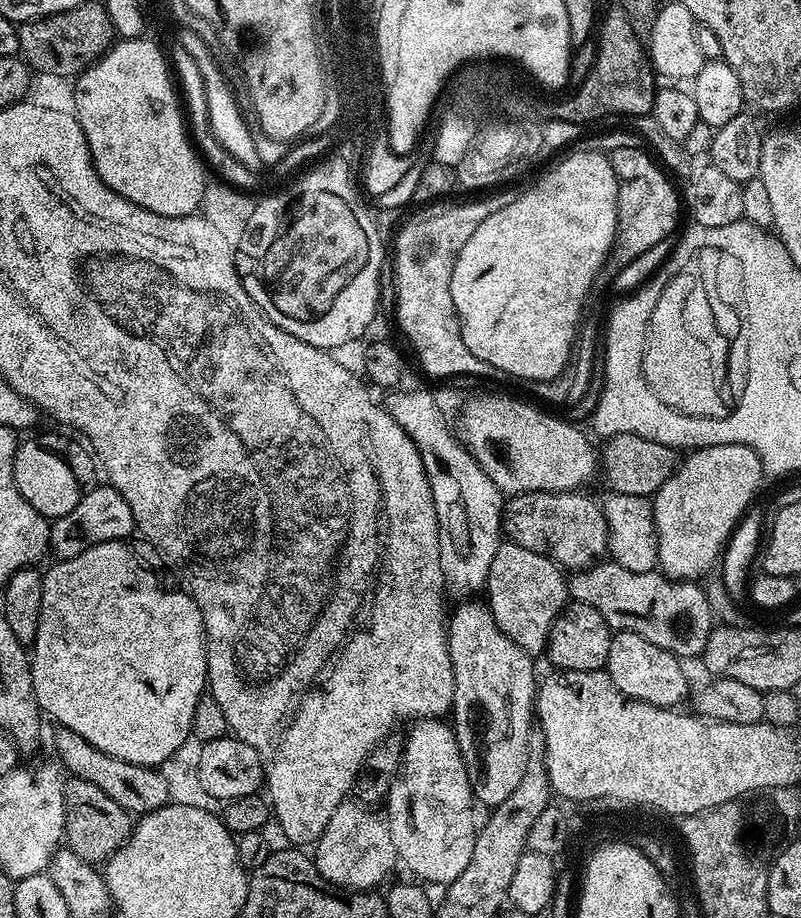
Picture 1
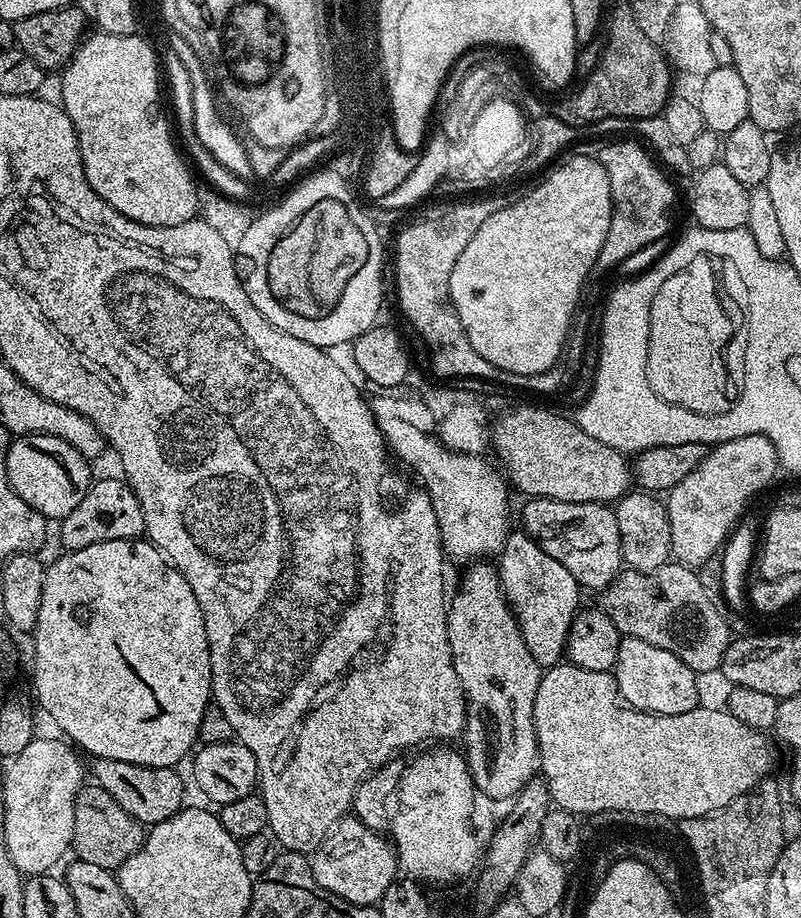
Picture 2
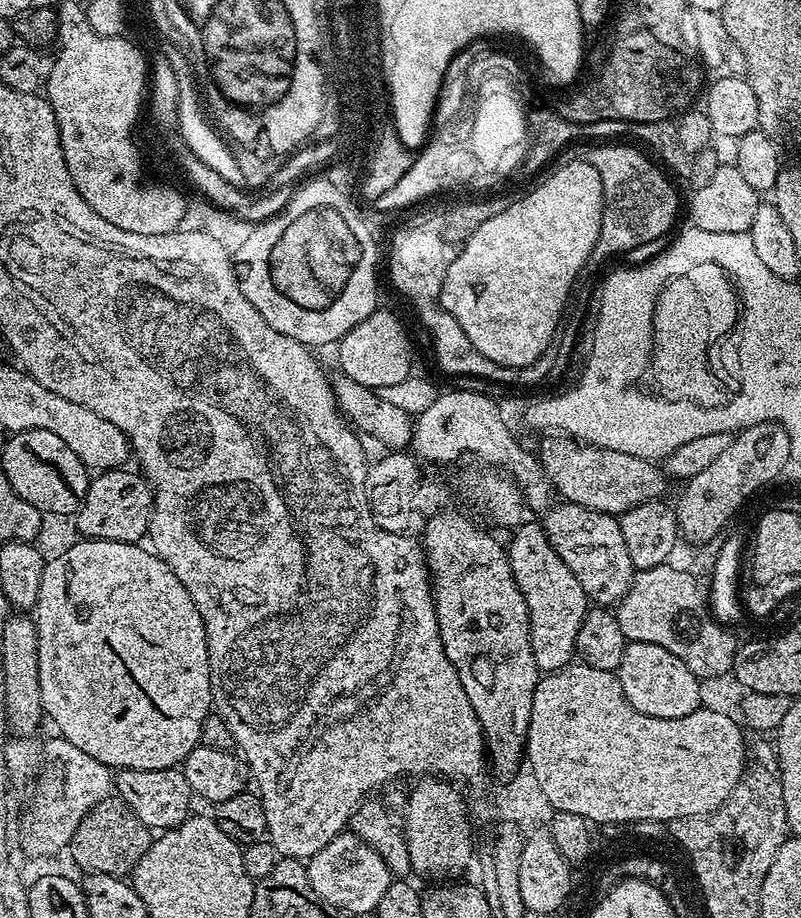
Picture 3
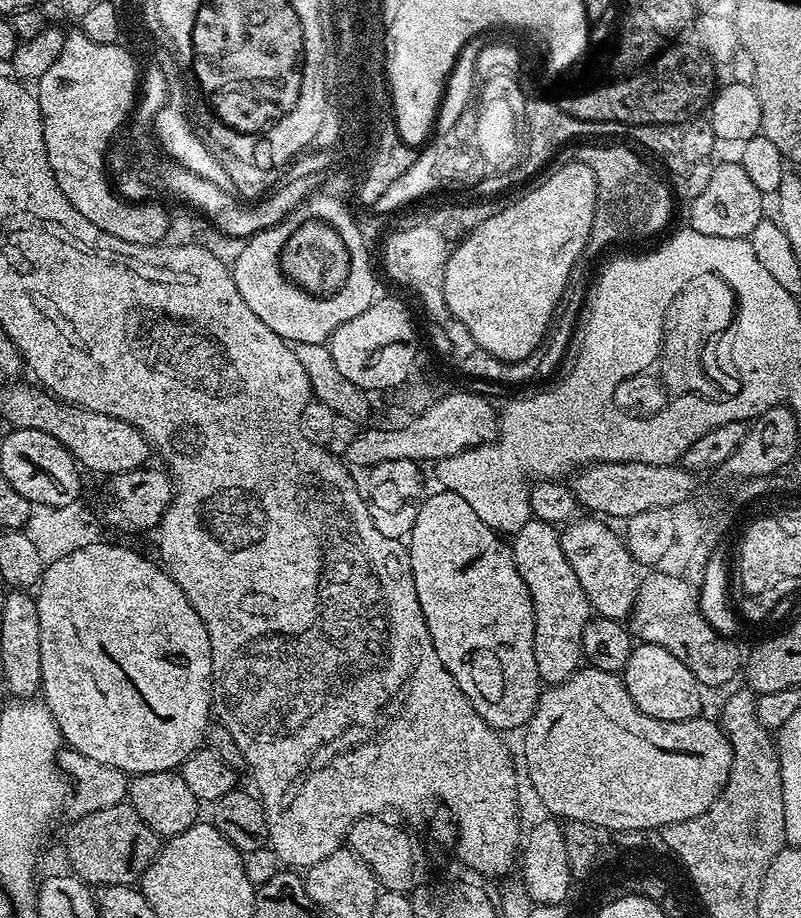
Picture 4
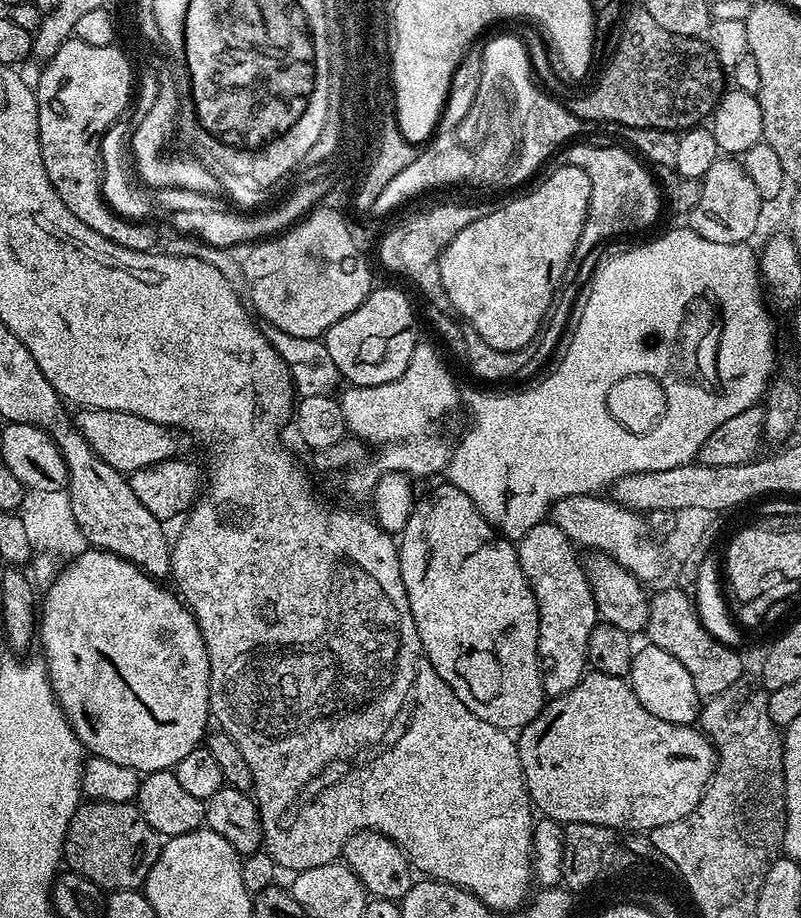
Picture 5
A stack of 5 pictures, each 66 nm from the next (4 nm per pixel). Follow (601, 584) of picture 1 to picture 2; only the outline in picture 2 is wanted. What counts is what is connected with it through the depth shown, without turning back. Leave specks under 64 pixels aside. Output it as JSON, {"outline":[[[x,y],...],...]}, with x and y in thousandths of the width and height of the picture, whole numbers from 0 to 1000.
{"outline":[[[835,612],[815,623],[775,622],[764,635],[753,642],[752,649],[754,667],[762,678],[767,678],[775,694],[801,695],[801,699],[811,699],[811,704],[826,704],[826,708],[836,708],[836,712],[851,717],[851,721],[856,721],[856,725],[861,725],[861,730],[870,734],[889,731],[893,733],[898,729],[911,700],[911,692],[904,676],[905,668],[894,666],[893,657],[885,653],[870,624],[860,615]]]}

